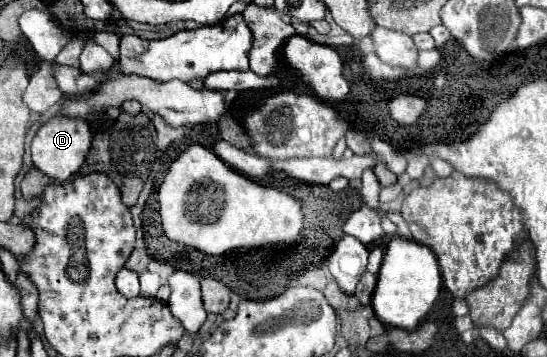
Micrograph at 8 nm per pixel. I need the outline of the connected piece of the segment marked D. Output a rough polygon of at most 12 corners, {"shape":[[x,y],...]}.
{"shape":[[53,116],[33,142],[33,164],[69,180],[91,148],[85,118]]}

